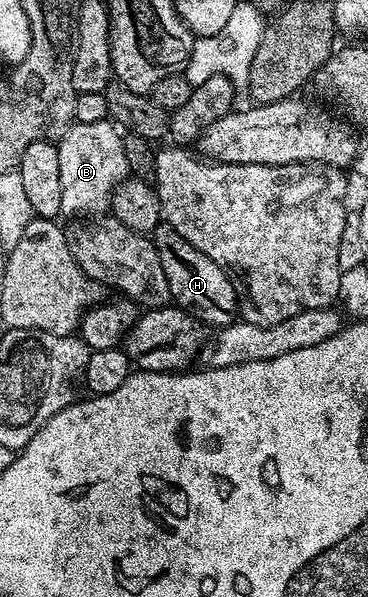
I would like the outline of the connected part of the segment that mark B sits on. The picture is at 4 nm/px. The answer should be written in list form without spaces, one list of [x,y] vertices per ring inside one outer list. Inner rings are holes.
[[[74,122],[57,143],[59,185],[63,189],[62,216],[101,217],[110,210],[114,189],[124,179],[130,178],[127,153],[123,153],[124,144],[122,132],[112,122]]]

